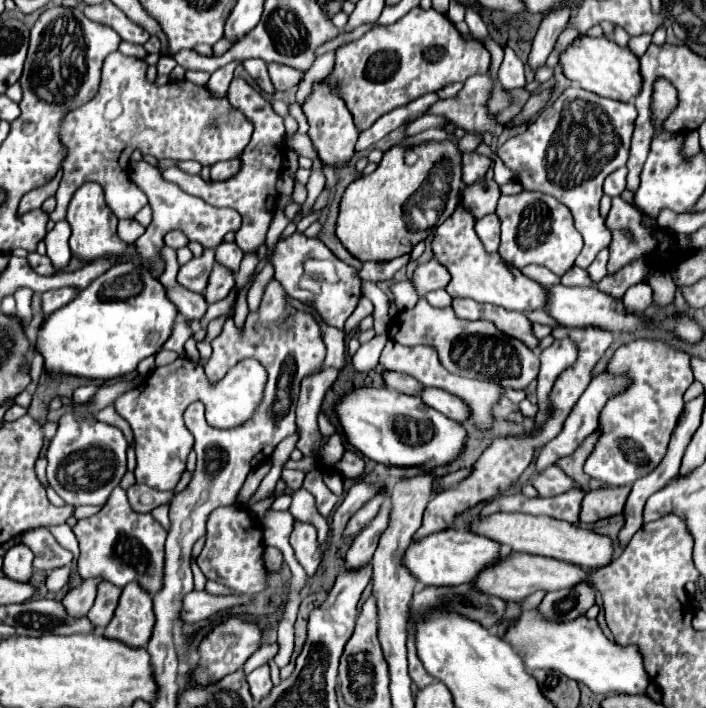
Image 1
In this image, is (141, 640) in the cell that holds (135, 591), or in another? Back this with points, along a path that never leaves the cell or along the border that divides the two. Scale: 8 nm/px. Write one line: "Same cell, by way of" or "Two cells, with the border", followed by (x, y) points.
Same cell, by way of (144, 624)

